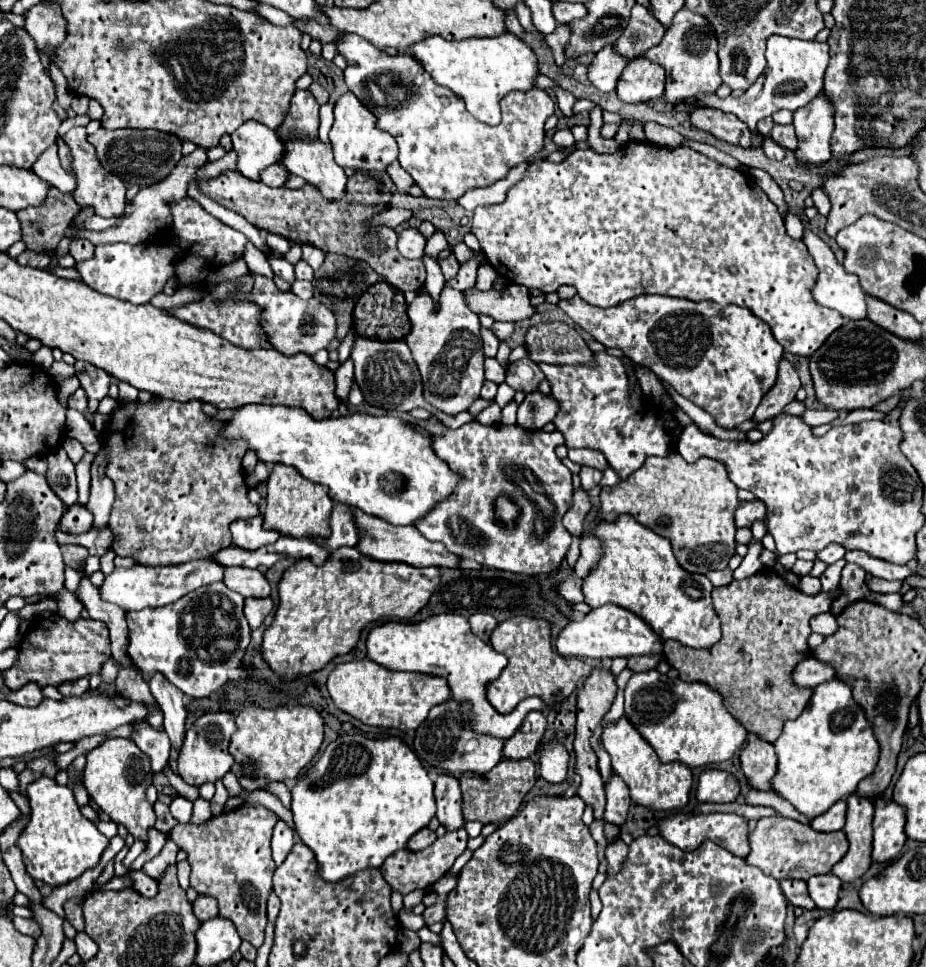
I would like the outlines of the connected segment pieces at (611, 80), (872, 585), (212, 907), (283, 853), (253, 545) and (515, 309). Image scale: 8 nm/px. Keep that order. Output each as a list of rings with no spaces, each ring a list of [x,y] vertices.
[[[606,46],[594,56],[592,64],[588,66],[588,80],[600,92],[614,92],[624,64],[626,60],[620,54],[616,54],[612,46]]]
[[[870,578],[870,580],[866,580],[866,586],[868,586],[872,592],[888,594],[888,592],[898,592],[902,584],[900,584],[900,582],[888,582],[888,580],[882,580],[882,578]]]
[[[198,896],[194,900],[194,916],[204,922],[218,916],[218,902],[212,896]]]
[[[278,820],[276,828],[274,828],[274,836],[272,836],[272,860],[276,866],[280,866],[284,862],[284,858],[290,854],[292,846],[294,846],[294,832],[282,820]]]
[[[254,516],[248,520],[236,520],[236,522],[232,522],[230,530],[232,530],[234,546],[244,548],[244,550],[256,550],[256,548],[272,544],[280,538],[278,532],[262,528],[262,516]]]
[[[510,284],[506,290],[490,290],[490,292],[480,292],[480,290],[466,290],[466,300],[468,306],[476,314],[488,314],[494,320],[502,322],[518,322],[524,318],[532,318],[538,310],[530,304],[528,298],[528,288]]]

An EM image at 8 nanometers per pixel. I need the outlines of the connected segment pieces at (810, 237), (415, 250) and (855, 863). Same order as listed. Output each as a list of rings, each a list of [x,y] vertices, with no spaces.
[[[804,230],[804,244],[810,252],[810,256],[814,258],[820,274],[818,274],[818,282],[814,286],[814,300],[826,308],[834,308],[836,312],[840,312],[844,318],[848,320],[862,320],[866,318],[866,300],[864,300],[864,294],[862,294],[862,288],[860,288],[860,282],[854,274],[846,274],[844,268],[836,262],[834,254],[830,252],[830,248],[818,238],[814,236],[810,230]]]
[[[404,228],[398,232],[398,250],[404,258],[422,258],[426,238],[416,228]]]
[[[852,794],[848,798],[848,816],[844,832],[850,842],[848,854],[832,868],[834,876],[842,882],[854,882],[866,874],[872,864],[872,816],[874,806],[866,798],[858,798]]]

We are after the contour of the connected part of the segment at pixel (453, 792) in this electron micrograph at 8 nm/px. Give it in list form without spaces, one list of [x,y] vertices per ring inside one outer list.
[[[440,774],[434,784],[434,794],[436,794],[436,804],[438,804],[436,818],[440,826],[444,826],[446,832],[462,828],[464,826],[464,818],[460,810],[462,792],[460,792],[458,780],[454,776]]]

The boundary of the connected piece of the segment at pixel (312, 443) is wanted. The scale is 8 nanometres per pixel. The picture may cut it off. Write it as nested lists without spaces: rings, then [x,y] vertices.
[[[248,404],[240,406],[230,420],[220,430],[224,442],[244,440],[248,450],[254,450],[258,462],[266,464],[286,464],[296,468],[310,482],[322,484],[328,488],[328,496],[334,502],[358,508],[370,516],[382,518],[394,526],[412,524],[418,516],[428,514],[436,502],[452,494],[458,474],[454,474],[446,462],[442,462],[430,448],[430,436],[400,418],[392,416],[368,416],[368,414],[350,414],[340,418],[314,420],[302,408],[286,406],[266,406],[266,404]]]

